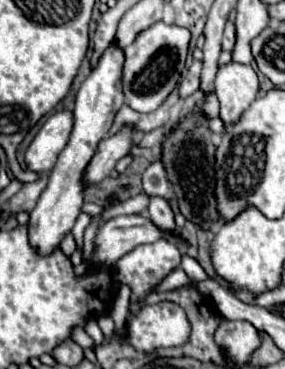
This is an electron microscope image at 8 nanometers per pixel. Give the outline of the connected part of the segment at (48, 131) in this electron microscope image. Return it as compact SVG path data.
M71 112L51 114L25 152L27 170L49 172L55 166L57 156L67 146L71 128L73 128L73 114Z

